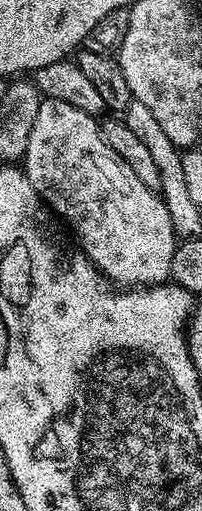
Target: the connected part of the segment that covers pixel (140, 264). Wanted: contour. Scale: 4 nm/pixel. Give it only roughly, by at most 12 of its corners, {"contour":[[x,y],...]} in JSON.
{"contour":[[47,97],[24,169],[111,283],[170,278],[161,193]]}

